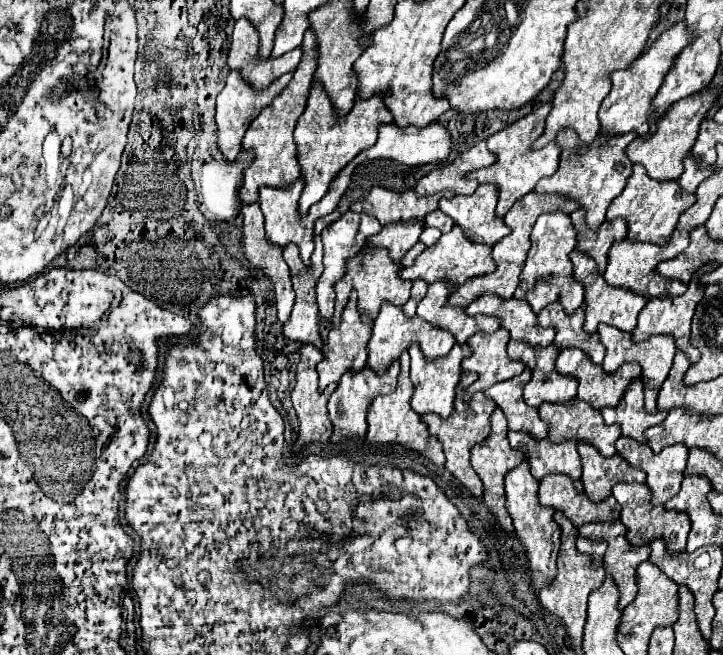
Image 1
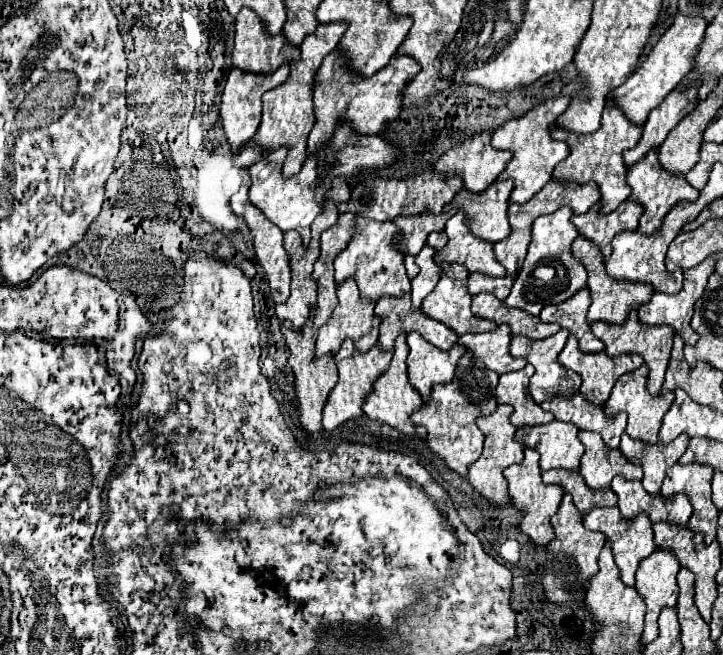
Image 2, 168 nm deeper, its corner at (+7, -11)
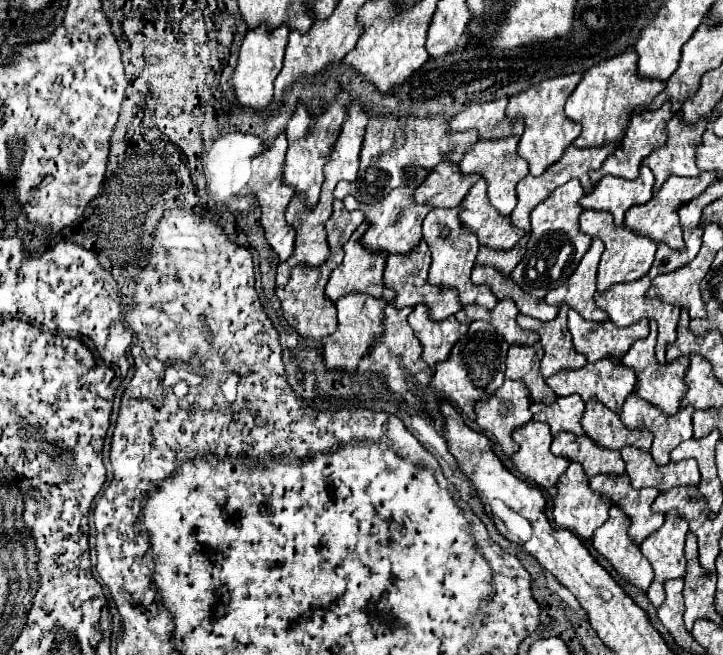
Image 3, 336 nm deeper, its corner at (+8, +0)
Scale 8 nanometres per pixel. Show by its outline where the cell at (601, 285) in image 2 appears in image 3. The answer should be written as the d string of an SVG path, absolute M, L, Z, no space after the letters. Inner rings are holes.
M584 210L580 214L580 230L592 238L600 238L606 244L606 250L598 266L598 290L608 290L612 284L618 284L618 282L640 280L650 270L654 254L656 254L654 240L630 230L626 224L616 226L610 212Z

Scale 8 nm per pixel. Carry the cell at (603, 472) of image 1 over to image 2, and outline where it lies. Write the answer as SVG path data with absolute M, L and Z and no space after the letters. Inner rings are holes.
M579 431L579 439L585 445L585 455L581 459L581 477L585 485L593 491L607 489L615 475L623 475L627 481L639 481L643 477L641 467L629 463L619 449L609 451L597 433Z

